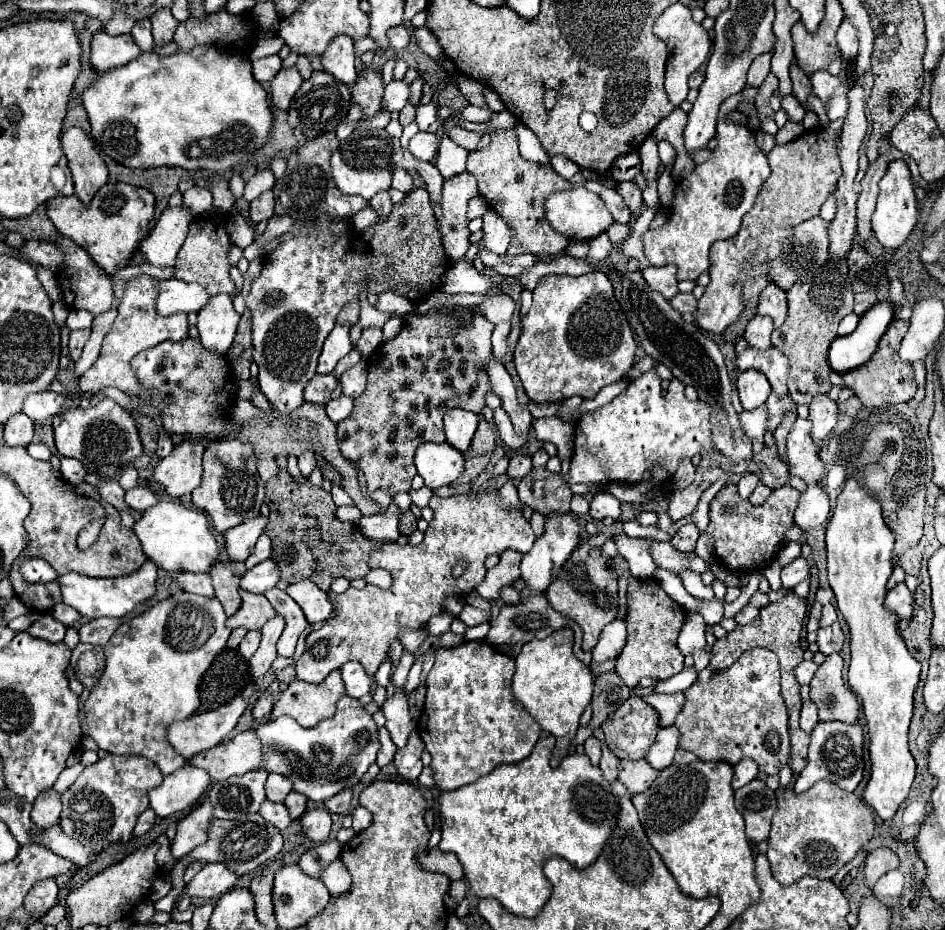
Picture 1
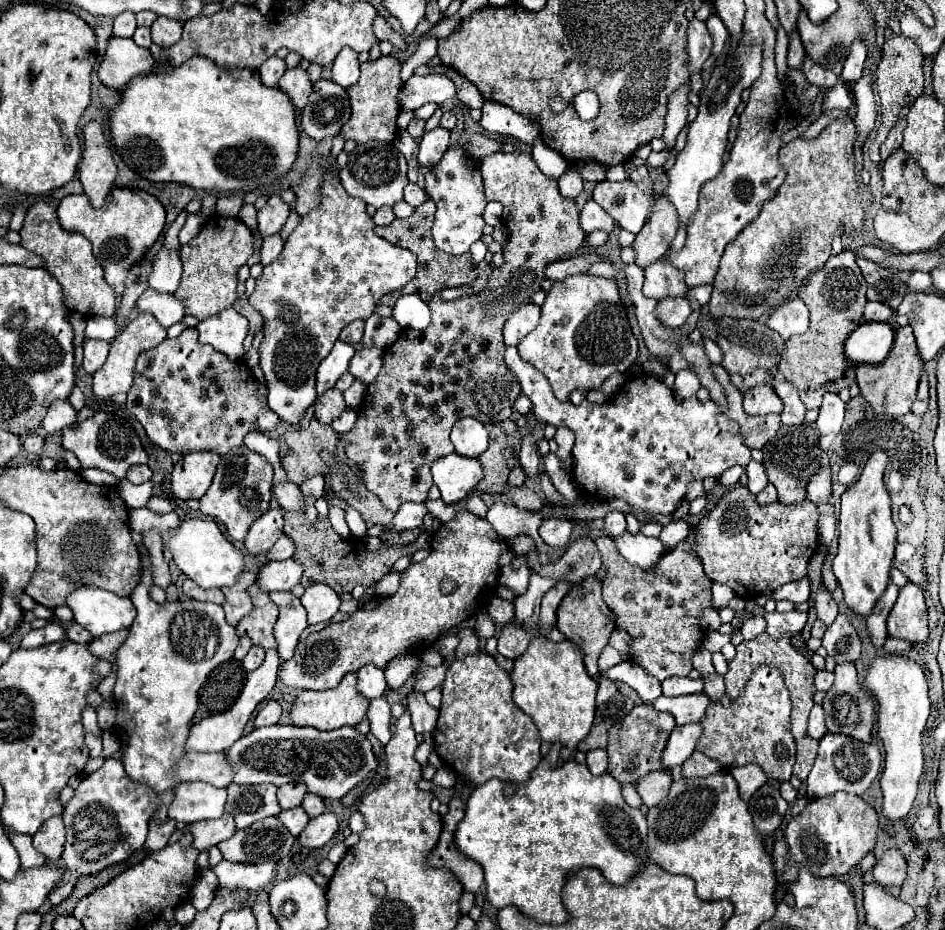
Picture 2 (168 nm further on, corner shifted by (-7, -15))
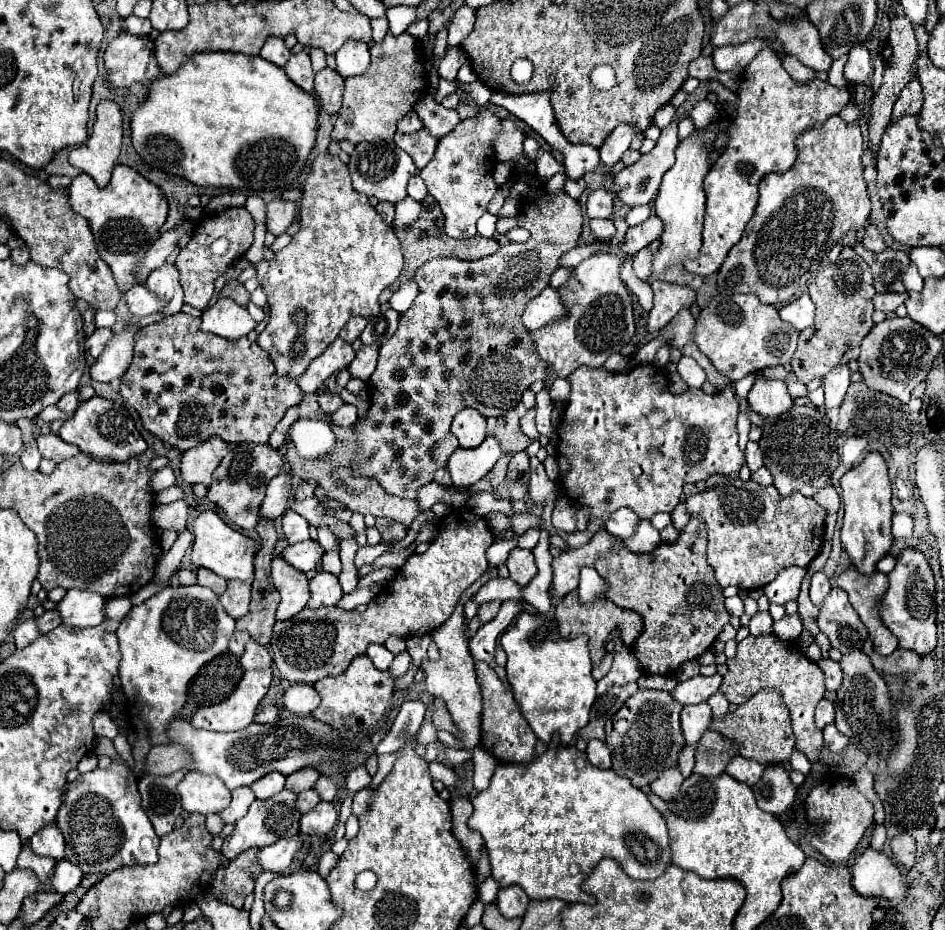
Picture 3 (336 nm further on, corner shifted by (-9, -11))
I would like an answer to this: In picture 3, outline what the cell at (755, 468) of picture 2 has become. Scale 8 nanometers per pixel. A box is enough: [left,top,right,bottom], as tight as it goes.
[746,443,764,473]

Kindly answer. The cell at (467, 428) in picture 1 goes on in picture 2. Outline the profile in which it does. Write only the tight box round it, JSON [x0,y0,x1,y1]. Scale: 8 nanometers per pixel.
[450,417,488,457]

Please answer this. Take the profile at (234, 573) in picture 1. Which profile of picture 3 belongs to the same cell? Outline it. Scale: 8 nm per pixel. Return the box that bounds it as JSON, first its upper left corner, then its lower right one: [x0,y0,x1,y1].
[220,581,252,619]

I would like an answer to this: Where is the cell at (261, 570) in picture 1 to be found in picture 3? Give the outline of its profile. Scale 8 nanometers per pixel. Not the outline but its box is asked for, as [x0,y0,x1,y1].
[282,539,324,573]

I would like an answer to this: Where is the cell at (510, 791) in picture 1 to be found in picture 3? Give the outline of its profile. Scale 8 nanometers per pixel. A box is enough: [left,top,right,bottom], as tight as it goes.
[468,747,670,903]

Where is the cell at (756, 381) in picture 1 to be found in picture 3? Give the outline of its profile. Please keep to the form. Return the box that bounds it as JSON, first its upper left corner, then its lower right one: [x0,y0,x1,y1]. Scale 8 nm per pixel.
[748,379,792,417]

